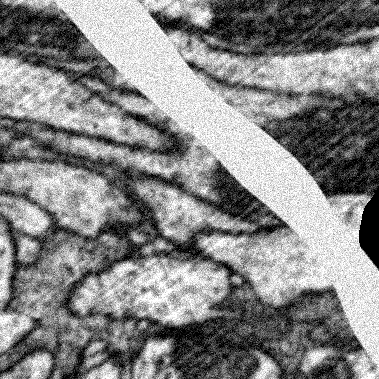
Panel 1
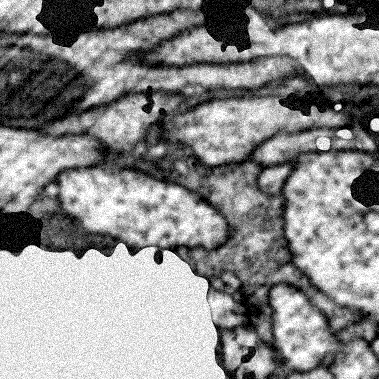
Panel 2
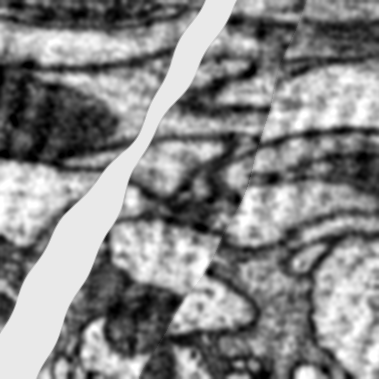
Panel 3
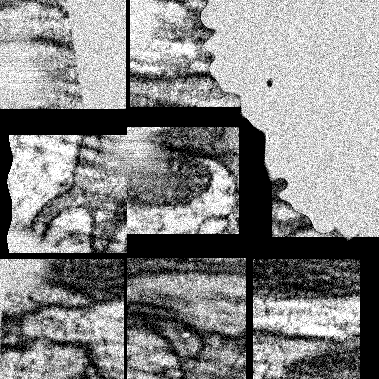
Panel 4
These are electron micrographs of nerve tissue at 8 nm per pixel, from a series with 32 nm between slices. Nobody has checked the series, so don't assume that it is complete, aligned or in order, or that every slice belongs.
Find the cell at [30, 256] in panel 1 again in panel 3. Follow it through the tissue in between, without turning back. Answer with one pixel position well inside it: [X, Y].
[303, 261]

